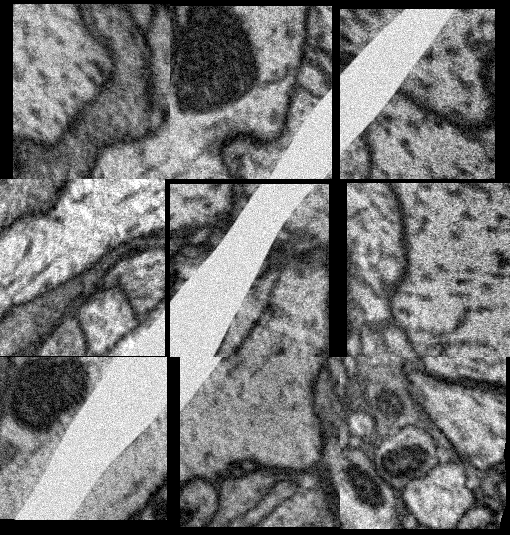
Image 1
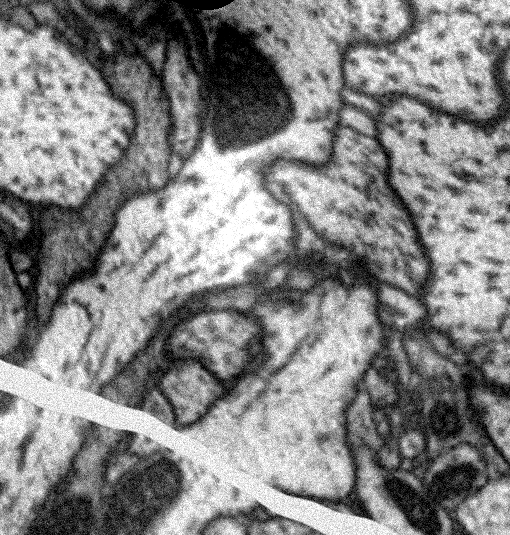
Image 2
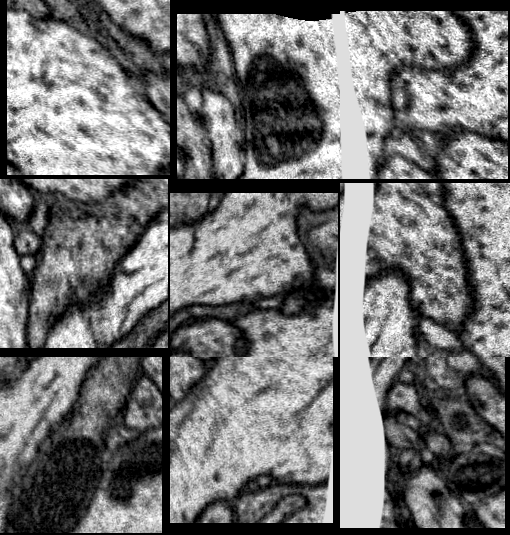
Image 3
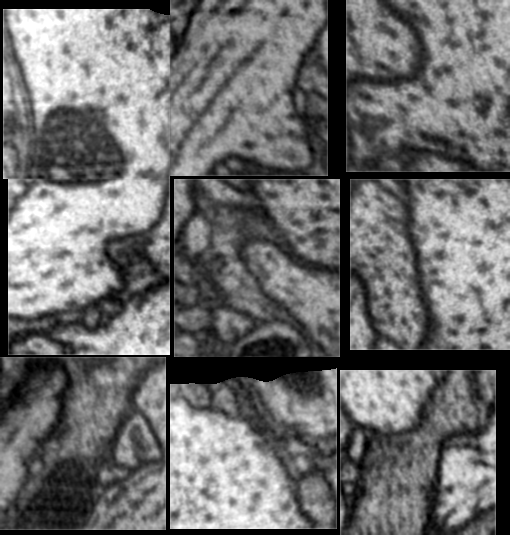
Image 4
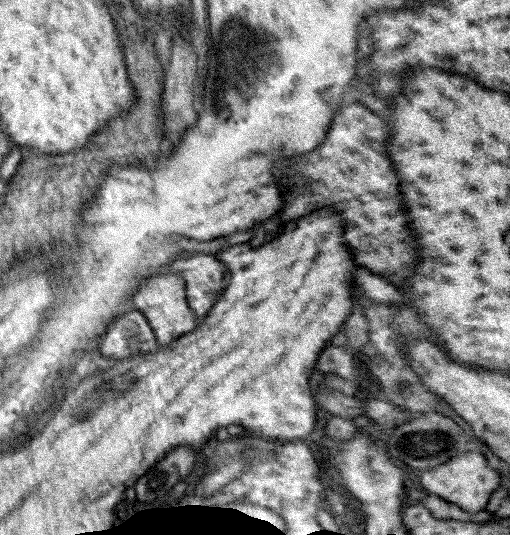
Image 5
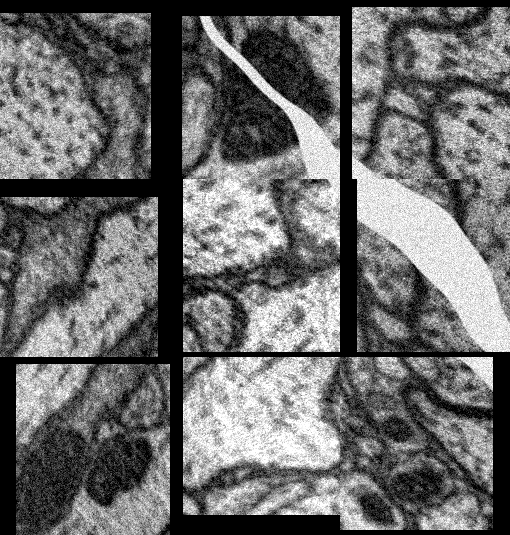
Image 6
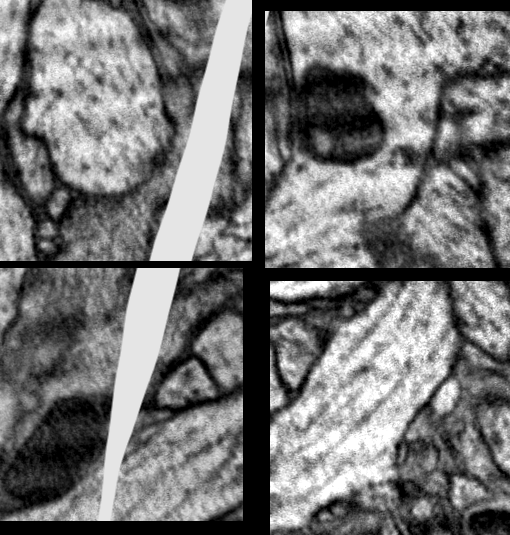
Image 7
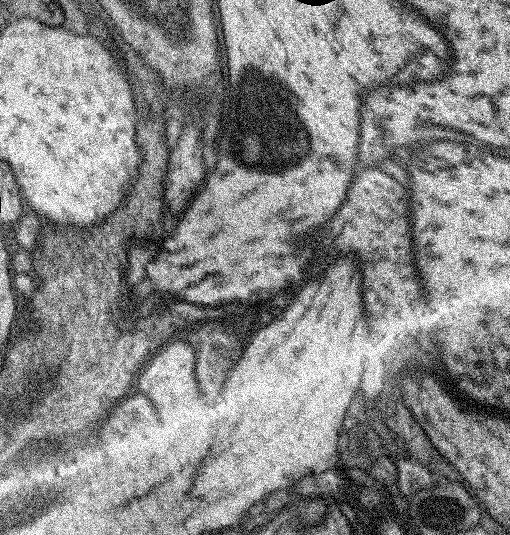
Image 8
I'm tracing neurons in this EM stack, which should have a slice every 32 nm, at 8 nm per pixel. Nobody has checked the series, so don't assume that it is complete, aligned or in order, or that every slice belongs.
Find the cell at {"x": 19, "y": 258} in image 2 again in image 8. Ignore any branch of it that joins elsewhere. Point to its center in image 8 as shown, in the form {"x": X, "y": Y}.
{"x": 23, "y": 262}

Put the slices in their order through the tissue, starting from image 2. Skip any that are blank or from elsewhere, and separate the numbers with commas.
2, 1, 6, 3, 5, 4, 7, 8

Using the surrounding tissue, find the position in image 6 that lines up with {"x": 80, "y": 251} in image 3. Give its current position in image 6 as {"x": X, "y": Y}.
{"x": 54, "y": 263}

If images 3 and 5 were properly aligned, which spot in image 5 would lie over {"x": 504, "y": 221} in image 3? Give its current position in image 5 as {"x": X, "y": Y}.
{"x": 445, "y": 169}

